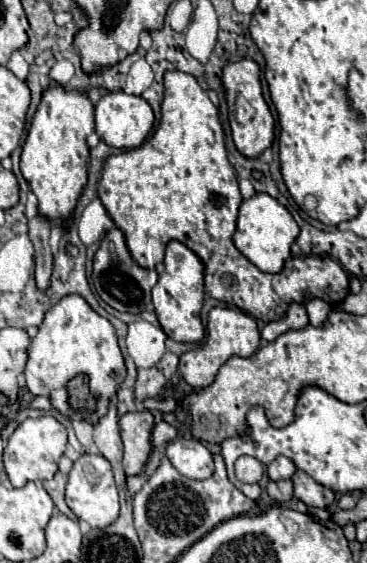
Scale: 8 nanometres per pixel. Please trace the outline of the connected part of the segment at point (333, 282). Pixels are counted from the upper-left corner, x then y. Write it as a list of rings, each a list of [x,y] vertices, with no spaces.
[[[178,71],[166,73],[164,87],[166,93],[162,101],[162,121],[156,133],[138,149],[128,149],[108,157],[104,163],[102,179],[98,183],[98,197],[110,213],[114,225],[124,233],[128,251],[134,261],[144,269],[154,269],[158,263],[163,262],[166,245],[170,241],[180,241],[204,263],[204,291],[210,297],[230,307],[238,307],[240,311],[264,323],[284,319],[292,303],[306,303],[318,297],[330,305],[336,305],[346,299],[346,295],[350,293],[348,275],[330,257],[292,257],[286,261],[282,273],[270,275],[262,273],[236,249],[232,237],[236,231],[242,195],[238,191],[236,175],[226,159],[224,131],[218,119],[218,111],[208,99],[208,93],[198,85],[192,75]]]

